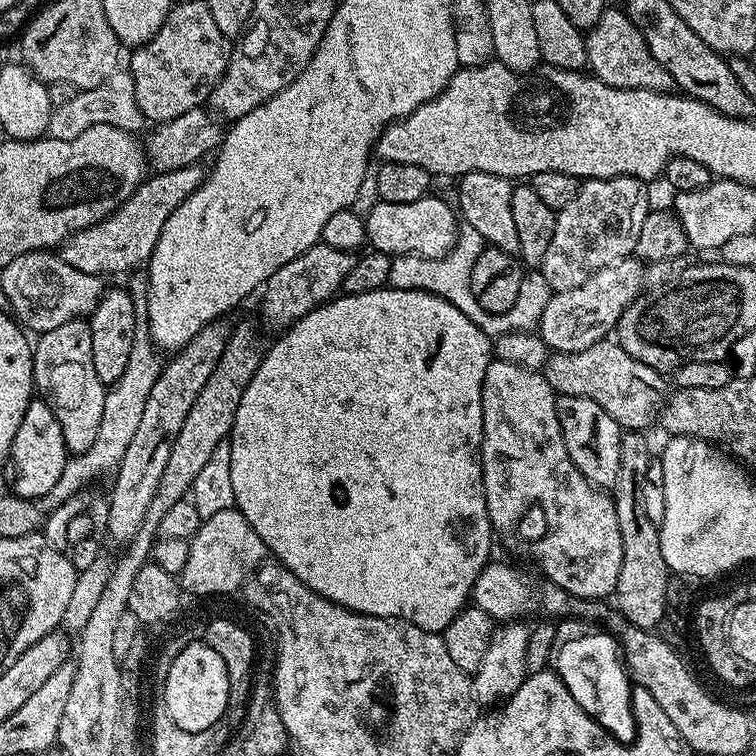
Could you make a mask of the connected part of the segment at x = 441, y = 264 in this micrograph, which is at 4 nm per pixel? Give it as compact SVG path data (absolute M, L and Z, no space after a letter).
M464 224L457 231L455 248L442 258L430 260L422 259L420 256L395 257L390 268L389 287L429 292L450 302L450 306L458 306L458 310L462 310L462 314L466 314L466 318L472 321L475 327L482 329L489 338L501 336L503 332L539 329L542 312L546 310L546 304L550 302L553 294L550 282L546 282L543 274L525 275L522 290L518 290L518 299L515 300L514 306L510 306L510 310L506 310L502 314L482 310L474 290L470 290L470 270L474 270L474 262L485 247L482 234L478 234L478 230L474 230L474 226Z

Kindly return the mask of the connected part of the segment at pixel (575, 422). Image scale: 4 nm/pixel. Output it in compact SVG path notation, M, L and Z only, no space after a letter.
M577 396L556 397L556 413L562 430L562 442L566 446L566 454L570 454L570 462L578 466L578 470L591 484L601 490L613 487L618 478L618 462L620 461L620 438L622 429L598 402L590 402L590 398Z

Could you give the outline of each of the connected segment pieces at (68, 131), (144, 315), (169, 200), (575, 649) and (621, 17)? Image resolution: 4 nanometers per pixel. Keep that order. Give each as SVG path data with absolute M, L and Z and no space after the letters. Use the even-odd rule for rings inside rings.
M114 71L110 78L106 78L106 82L102 82L102 86L77 91L71 102L53 108L47 135L54 140L78 138L78 134L90 130L90 126L95 124L114 126L118 130L126 130L133 134L139 133L140 127L145 127L146 121L142 110L138 108L138 98L134 98L134 78L131 71Z
M136 270L127 277L126 287L132 295L134 314L136 315L136 333L134 346L130 346L130 362L126 362L126 370L116 384L105 391L102 406L102 423L98 426L98 438L94 438L94 446L85 452L69 455L58 483L50 489L50 494L38 501L41 508L51 510L72 496L79 496L91 480L99 476L115 473L120 467L122 456L134 439L138 425L146 407L146 398L150 398L150 390L154 390L154 382L158 382L162 360L155 356L152 337L148 335L148 277L143 271ZM153 352L153 353L152 353Z
M191 164L178 170L158 172L149 175L139 188L126 198L121 208L112 215L99 220L94 226L86 226L78 230L69 240L59 245L58 254L74 270L82 270L86 274L103 277L104 272L124 272L139 269L147 265L154 254L154 246L158 246L158 238L162 234L162 226L166 226L166 218L198 190L206 172L200 164Z
M592 630L587 636L574 640L576 644L568 643L568 648L564 648L556 675L587 716L595 718L618 743L632 743L636 739L636 716L632 712L630 677L624 666L617 637L604 630Z
M605 7L602 18L592 28L587 29L584 41L588 55L588 68L591 75L606 86L629 88L630 90L654 90L655 92L672 92L674 85L670 74L650 54L646 38L628 21L627 12L619 7Z

